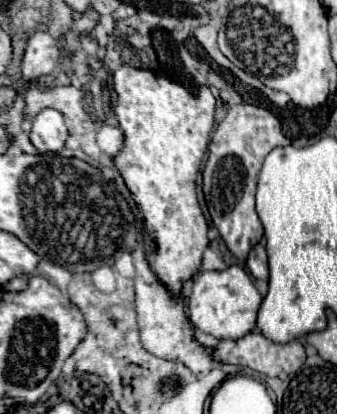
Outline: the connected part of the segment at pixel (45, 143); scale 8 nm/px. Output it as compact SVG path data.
M44 109L32 119L30 141L40 153L60 153L68 139L64 115L56 109Z

